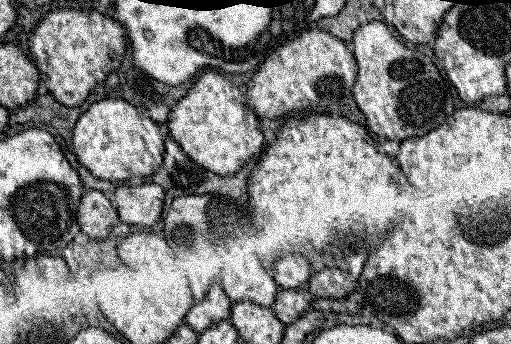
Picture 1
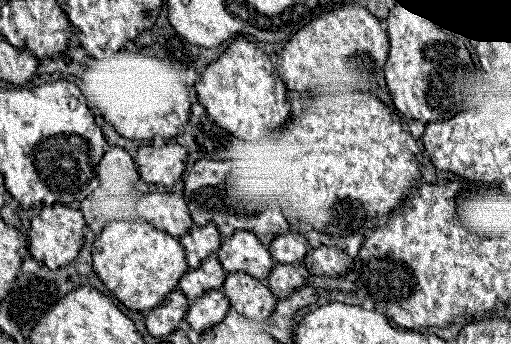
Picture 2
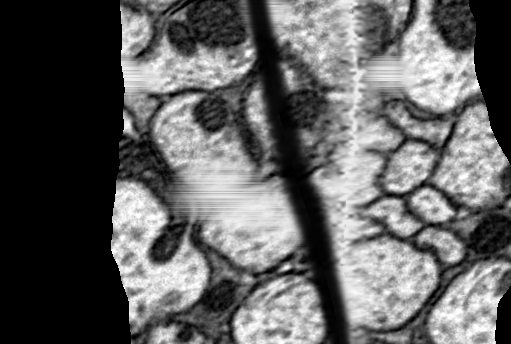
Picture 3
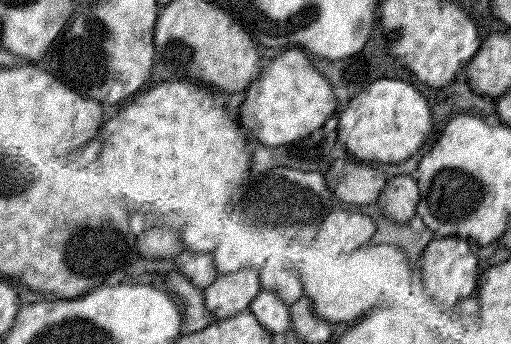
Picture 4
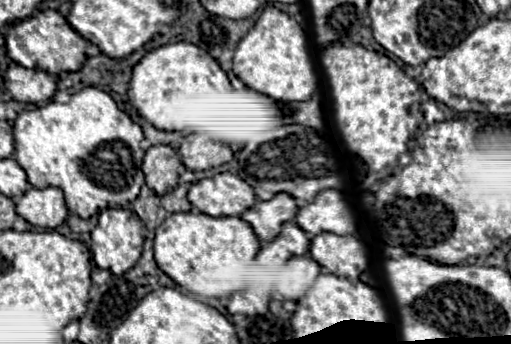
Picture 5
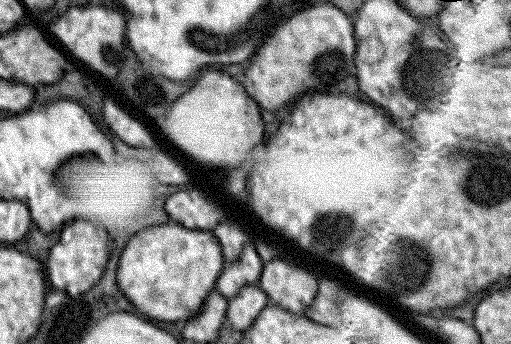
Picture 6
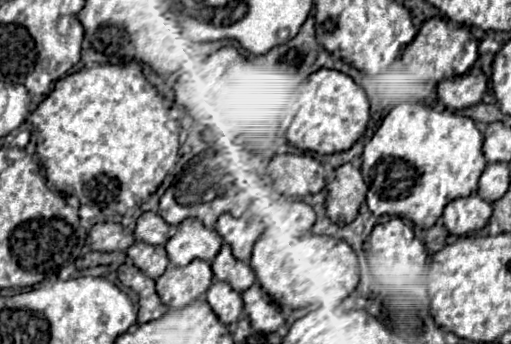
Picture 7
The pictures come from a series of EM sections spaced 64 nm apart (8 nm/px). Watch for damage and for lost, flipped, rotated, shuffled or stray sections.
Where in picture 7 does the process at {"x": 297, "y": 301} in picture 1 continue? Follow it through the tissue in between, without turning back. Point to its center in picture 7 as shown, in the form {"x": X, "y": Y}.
{"x": 151, "y": 261}

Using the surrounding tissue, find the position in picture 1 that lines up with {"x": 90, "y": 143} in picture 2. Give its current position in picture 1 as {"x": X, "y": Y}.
{"x": 67, "y": 189}

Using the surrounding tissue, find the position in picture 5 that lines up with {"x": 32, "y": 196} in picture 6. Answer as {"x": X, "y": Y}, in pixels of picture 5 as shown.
{"x": 66, "y": 184}

